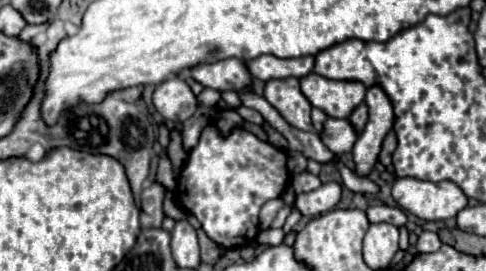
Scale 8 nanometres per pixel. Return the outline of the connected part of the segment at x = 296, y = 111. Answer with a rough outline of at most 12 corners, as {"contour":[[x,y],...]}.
{"contour":[[297,78],[269,80],[263,96],[291,126],[313,130]]}

